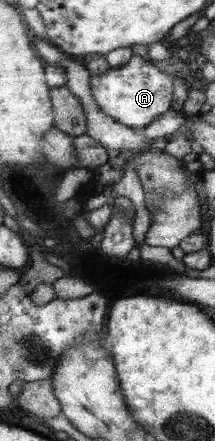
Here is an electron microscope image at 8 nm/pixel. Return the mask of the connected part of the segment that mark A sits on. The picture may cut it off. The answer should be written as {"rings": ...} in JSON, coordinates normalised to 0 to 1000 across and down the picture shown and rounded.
{"rings":[[[623,120],[577,150],[512,152],[488,166],[423,166],[423,204],[442,231],[498,263],[656,297],[735,263],[800,249],[809,175],[772,168],[753,145],[688,138]]]}

